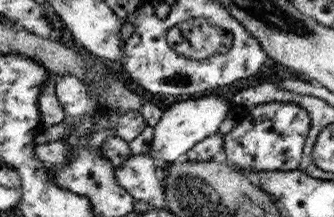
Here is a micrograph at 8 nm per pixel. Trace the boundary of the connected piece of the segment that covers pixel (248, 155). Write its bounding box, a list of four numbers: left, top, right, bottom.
[223,102,311,172]

